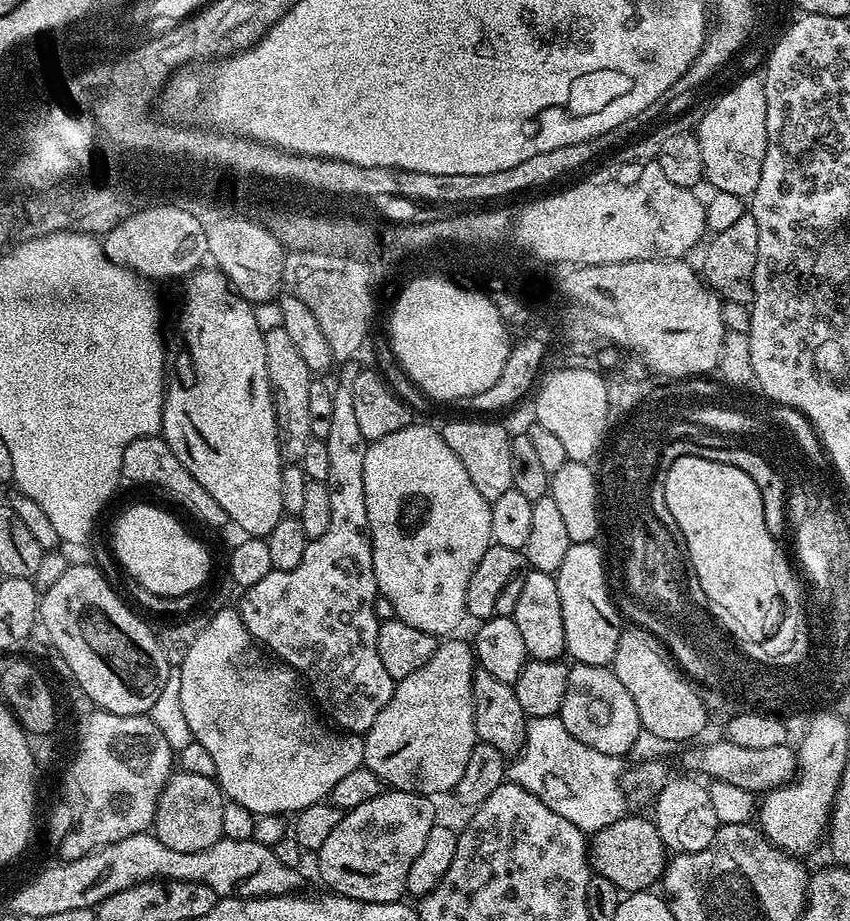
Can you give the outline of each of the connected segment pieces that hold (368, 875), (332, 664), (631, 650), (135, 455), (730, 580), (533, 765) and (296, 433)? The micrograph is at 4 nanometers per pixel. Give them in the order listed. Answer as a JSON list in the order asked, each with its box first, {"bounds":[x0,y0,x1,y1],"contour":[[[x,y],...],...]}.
[{"bounds":[318,790,438,902],"contour":[[[385,790],[378,798],[370,798],[363,806],[351,808],[341,815],[338,826],[330,830],[326,842],[322,842],[318,853],[320,859],[320,876],[324,879],[325,889],[335,895],[354,898],[362,902],[394,902],[405,895],[406,874],[410,874],[410,866],[414,858],[418,858],[422,845],[430,830],[438,822],[436,808],[427,796],[419,796],[413,792]]]},{"bounds":[238,362,396,734],"contour":[[[348,362],[341,368],[344,369],[340,372],[340,385],[335,385],[332,394],[334,415],[330,417],[330,434],[323,440],[326,455],[330,457],[330,474],[326,481],[330,490],[330,530],[326,530],[322,538],[308,541],[306,554],[302,554],[302,562],[298,562],[294,570],[274,570],[266,574],[262,582],[254,582],[254,586],[243,589],[241,596],[244,597],[238,603],[238,611],[253,640],[300,673],[315,703],[337,729],[367,734],[374,718],[378,718],[386,702],[390,702],[396,681],[390,678],[386,666],[382,666],[382,658],[378,658],[381,617],[376,616],[378,593],[366,516],[366,481],[362,478],[362,466],[366,463],[370,441],[364,437],[356,421],[352,393],[354,378],[359,374],[361,365]]]},{"bounds":[610,626,710,740],"contour":[[[637,626],[625,627],[618,638],[610,667],[618,682],[626,686],[630,698],[634,698],[641,729],[654,739],[692,740],[702,735],[704,727],[710,724],[707,706],[693,681],[677,667],[654,632]]]},{"bounds":[120,435,229,528],"contour":[[[163,435],[143,436],[130,442],[130,446],[126,446],[122,454],[120,475],[132,484],[145,484],[148,488],[161,488],[162,491],[169,492],[194,519],[201,520],[212,528],[220,528],[229,523],[226,510],[218,506],[218,498],[208,493],[206,486],[202,486],[202,482],[198,482],[198,478],[194,478],[194,474],[190,474],[190,470],[186,470],[182,462],[178,462],[178,454],[170,450]]]},{"bounds":[665,458,806,656],"contour":[[[678,458],[670,466],[669,472],[665,476],[665,498],[666,505],[670,508],[670,514],[674,518],[674,522],[680,531],[680,538],[686,542],[688,552],[686,555],[687,563],[694,566],[694,570],[700,572],[700,580],[702,587],[706,590],[709,598],[717,603],[721,613],[727,616],[730,623],[735,626],[736,632],[742,634],[742,638],[755,651],[765,652],[767,656],[787,656],[792,649],[797,647],[800,639],[800,623],[798,622],[798,612],[805,610],[806,604],[800,601],[800,584],[792,577],[792,568],[788,565],[788,560],[784,557],[784,552],[779,548],[777,537],[770,534],[770,530],[766,530],[766,518],[762,510],[762,494],[758,490],[758,486],[754,486],[754,482],[750,478],[750,474],[742,474],[742,470],[738,470],[729,464],[722,462],[714,462],[710,458]]]},{"bounds":[510,716,625,834],"contour":[[[559,716],[529,719],[524,747],[510,764],[511,779],[518,786],[533,792],[554,814],[562,814],[566,822],[574,822],[585,834],[601,832],[625,815],[621,775],[621,757],[590,750],[590,746],[578,742],[578,738],[566,730]]]},{"bounds":[264,326,314,462],"contour":[[[283,326],[272,329],[269,327],[264,334],[264,345],[272,397],[276,403],[276,425],[280,427],[282,433],[282,452],[289,461],[296,462],[306,450],[309,440],[313,439],[308,402],[310,382],[314,374],[306,366],[302,354],[298,354],[298,346],[294,346],[290,334],[286,334]]]}]

